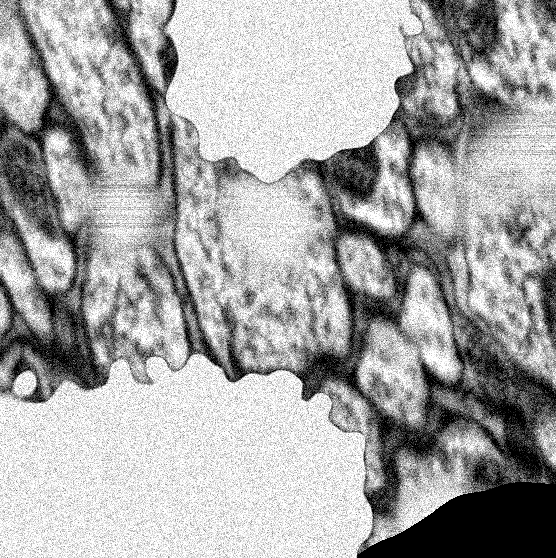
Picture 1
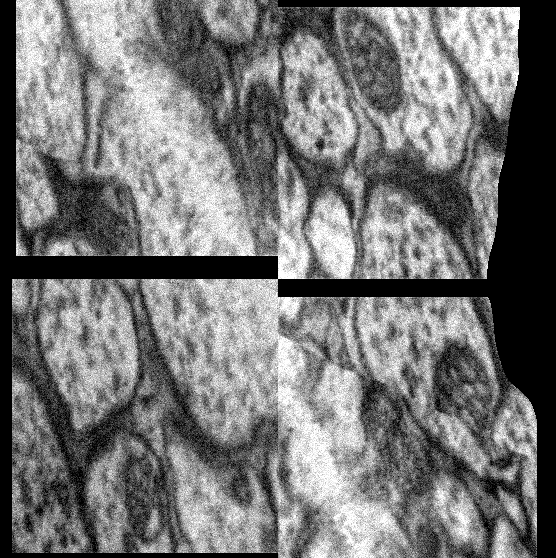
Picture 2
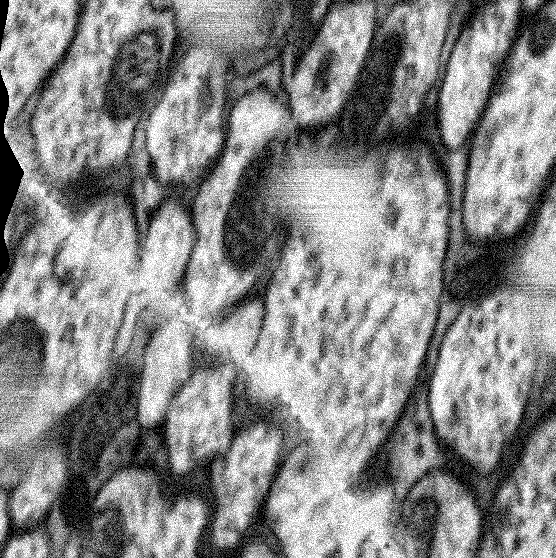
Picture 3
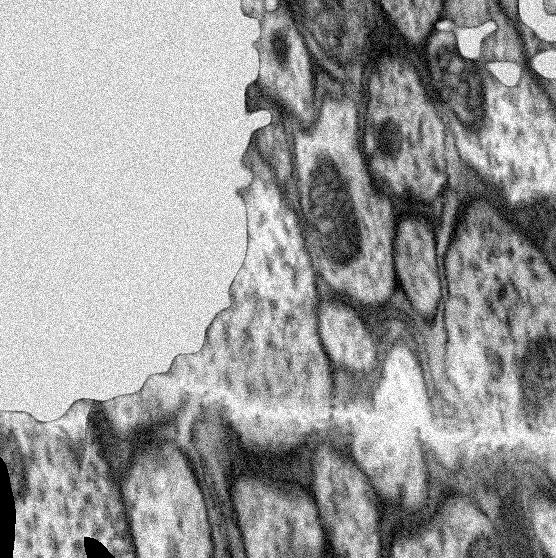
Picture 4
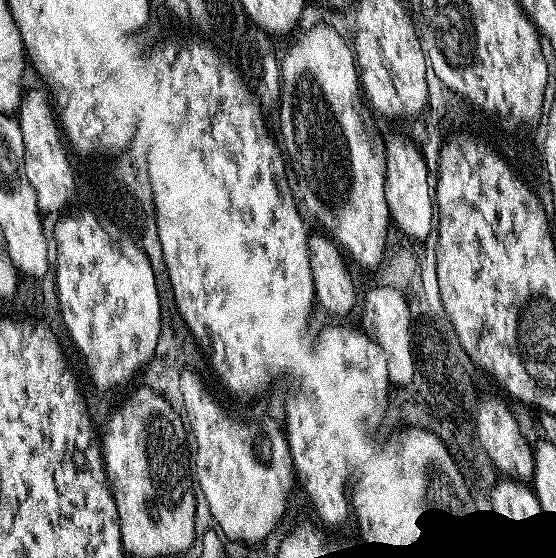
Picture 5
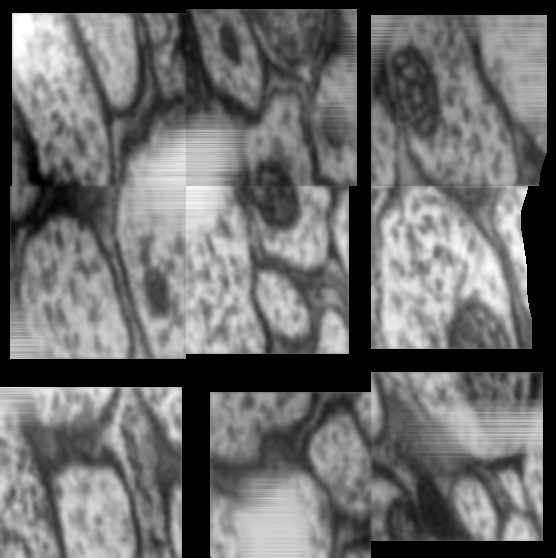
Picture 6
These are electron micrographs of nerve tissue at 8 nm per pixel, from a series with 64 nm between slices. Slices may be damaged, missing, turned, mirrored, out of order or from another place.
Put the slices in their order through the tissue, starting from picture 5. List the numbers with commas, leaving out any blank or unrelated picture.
5, 2, 3, 1, 4, 6

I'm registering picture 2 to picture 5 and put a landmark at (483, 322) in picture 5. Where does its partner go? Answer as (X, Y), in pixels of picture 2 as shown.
(403, 375)

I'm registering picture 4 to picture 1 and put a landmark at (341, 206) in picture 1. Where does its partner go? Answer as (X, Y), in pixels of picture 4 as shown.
(324, 274)

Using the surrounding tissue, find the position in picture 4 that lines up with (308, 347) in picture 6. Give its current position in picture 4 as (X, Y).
(374, 383)

